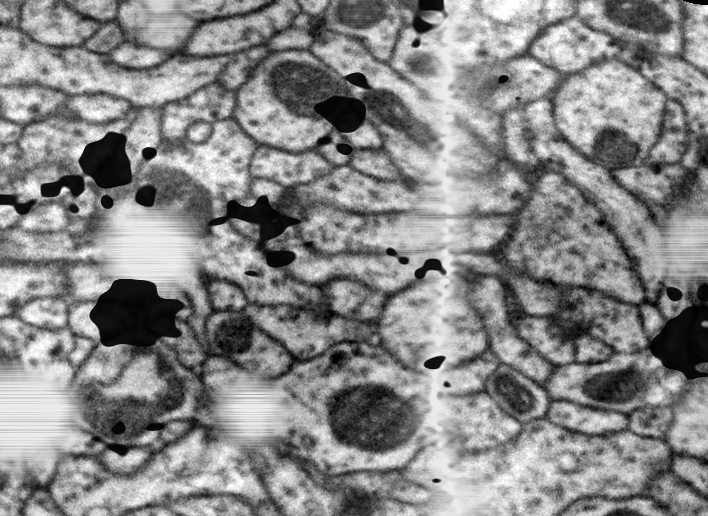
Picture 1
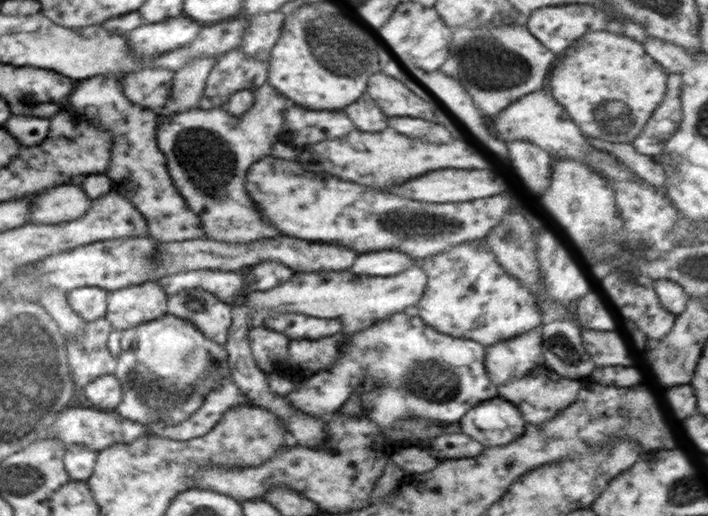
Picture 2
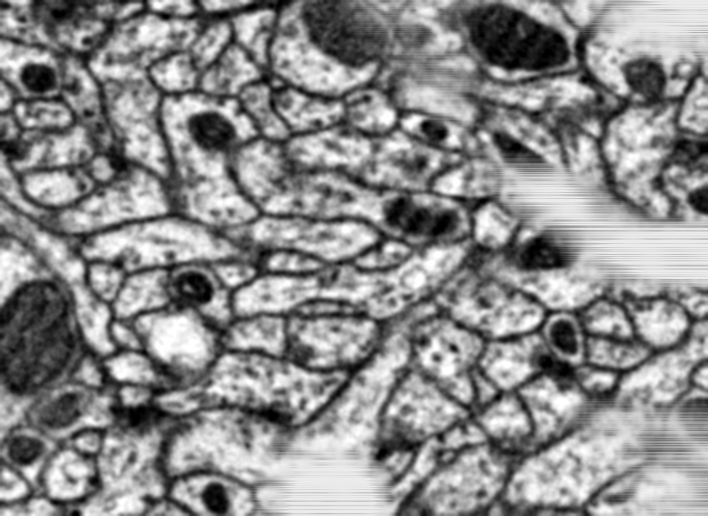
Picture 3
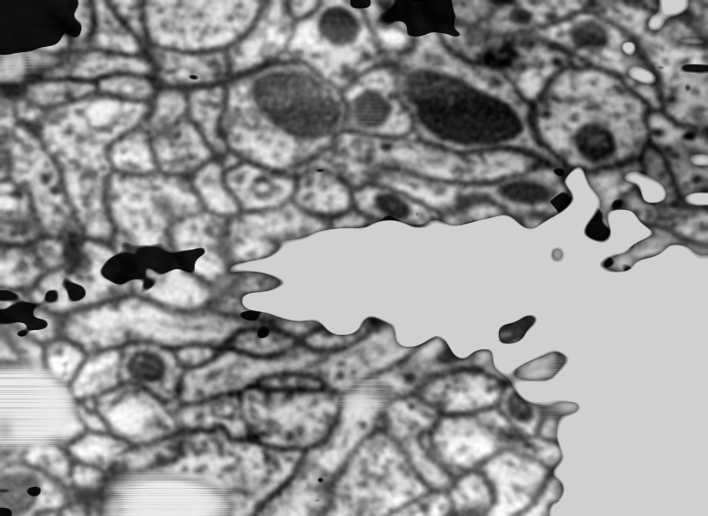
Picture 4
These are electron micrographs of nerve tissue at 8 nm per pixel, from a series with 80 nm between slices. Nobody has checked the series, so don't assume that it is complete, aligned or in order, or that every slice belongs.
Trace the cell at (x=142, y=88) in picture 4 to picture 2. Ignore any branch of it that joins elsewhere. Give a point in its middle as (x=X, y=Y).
(x=165, y=3)

